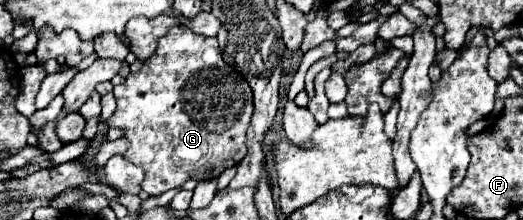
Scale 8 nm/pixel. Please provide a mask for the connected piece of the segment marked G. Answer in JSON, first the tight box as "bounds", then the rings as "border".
{"bounds":[106,26,252,196],"border":[[[174,26],[174,30],[170,30],[170,34],[162,36],[158,40],[158,48],[156,52],[144,60],[142,68],[138,72],[132,72],[124,84],[120,86],[114,86],[114,96],[116,96],[116,112],[106,120],[106,126],[110,128],[124,128],[126,130],[126,138],[130,142],[130,148],[124,152],[124,158],[128,158],[132,164],[136,166],[142,166],[144,170],[144,182],[142,182],[142,190],[148,192],[150,196],[158,196],[158,194],[164,194],[172,188],[178,188],[182,186],[186,180],[212,180],[212,178],[218,178],[226,168],[232,168],[236,166],[244,156],[246,156],[246,128],[250,124],[250,118],[252,118],[252,90],[250,86],[246,84],[244,76],[230,64],[224,62],[222,54],[220,54],[220,48],[218,48],[218,40],[216,38],[208,38],[208,36],[200,36],[200,34],[194,34],[190,28],[186,26]]]}

